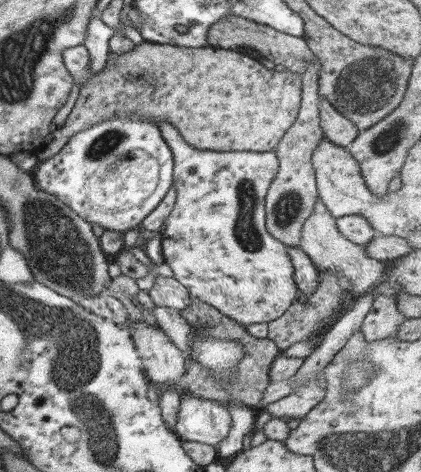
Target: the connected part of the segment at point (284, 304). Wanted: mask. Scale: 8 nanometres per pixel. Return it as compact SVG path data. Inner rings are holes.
M159 122L158 128L161 130L161 135L164 137L166 144L170 147L174 155L173 168L173 187L176 190L176 202L170 216L165 220L165 230L161 233L161 246L166 264L170 266L174 272L174 278L180 284L183 284L191 296L195 296L206 302L210 306L217 308L222 314L229 316L232 320L239 322L245 326L248 324L258 324L258 322L271 323L273 320L280 318L287 308L294 304L298 297L297 282L294 280L294 267L287 253L287 247L282 244L277 238L274 238L266 228L266 213L265 213L265 196L268 194L269 186L277 175L279 160L273 150L266 152L208 152L208 150L196 150L192 146L188 146L182 136L178 134L178 129L168 122Z

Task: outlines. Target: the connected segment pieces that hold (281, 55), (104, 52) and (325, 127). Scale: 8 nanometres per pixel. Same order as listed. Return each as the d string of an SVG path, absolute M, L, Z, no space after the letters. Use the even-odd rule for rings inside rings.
M226 16L214 24L207 32L207 42L210 46L225 49L236 47L250 48L258 51L262 58L273 62L275 65L282 65L286 67L287 71L298 74L302 73L302 69L310 61L314 61L315 54L310 50L305 39L304 36L290 36L265 25L236 16Z
M96 8L91 21L88 23L86 38L83 42L90 54L90 69L94 74L106 67L107 57L110 52L108 40L114 36L114 33L113 28L102 22L101 13Z
M322 98L320 108L320 124L324 138L347 148L361 130L349 118L338 112L329 100Z

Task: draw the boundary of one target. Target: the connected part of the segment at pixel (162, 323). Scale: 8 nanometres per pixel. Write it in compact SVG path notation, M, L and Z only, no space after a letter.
M155 305L154 317L159 327L166 333L170 341L176 345L180 351L187 353L189 345L189 335L192 333L192 326L186 322L176 308Z

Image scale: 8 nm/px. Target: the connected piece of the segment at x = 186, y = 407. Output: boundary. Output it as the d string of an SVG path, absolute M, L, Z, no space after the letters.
M181 389L178 421L173 431L180 440L200 442L217 447L228 437L232 418L226 404L202 398L193 392Z

